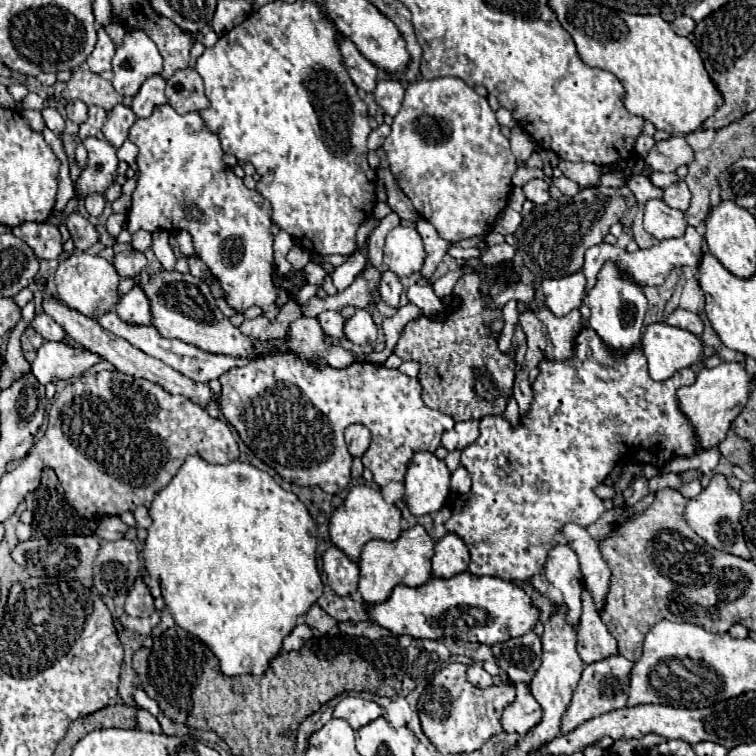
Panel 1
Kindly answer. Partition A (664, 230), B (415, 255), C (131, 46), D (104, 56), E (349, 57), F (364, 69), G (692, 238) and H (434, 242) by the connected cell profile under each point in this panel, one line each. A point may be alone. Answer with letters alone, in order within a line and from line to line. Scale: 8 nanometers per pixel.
A
B
C
D
E F
G
H

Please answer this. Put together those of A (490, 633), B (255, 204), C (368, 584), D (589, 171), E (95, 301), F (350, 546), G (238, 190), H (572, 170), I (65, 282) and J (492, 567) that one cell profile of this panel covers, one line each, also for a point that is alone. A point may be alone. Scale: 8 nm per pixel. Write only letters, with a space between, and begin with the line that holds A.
A
B G
C
D H
E I
F
J

